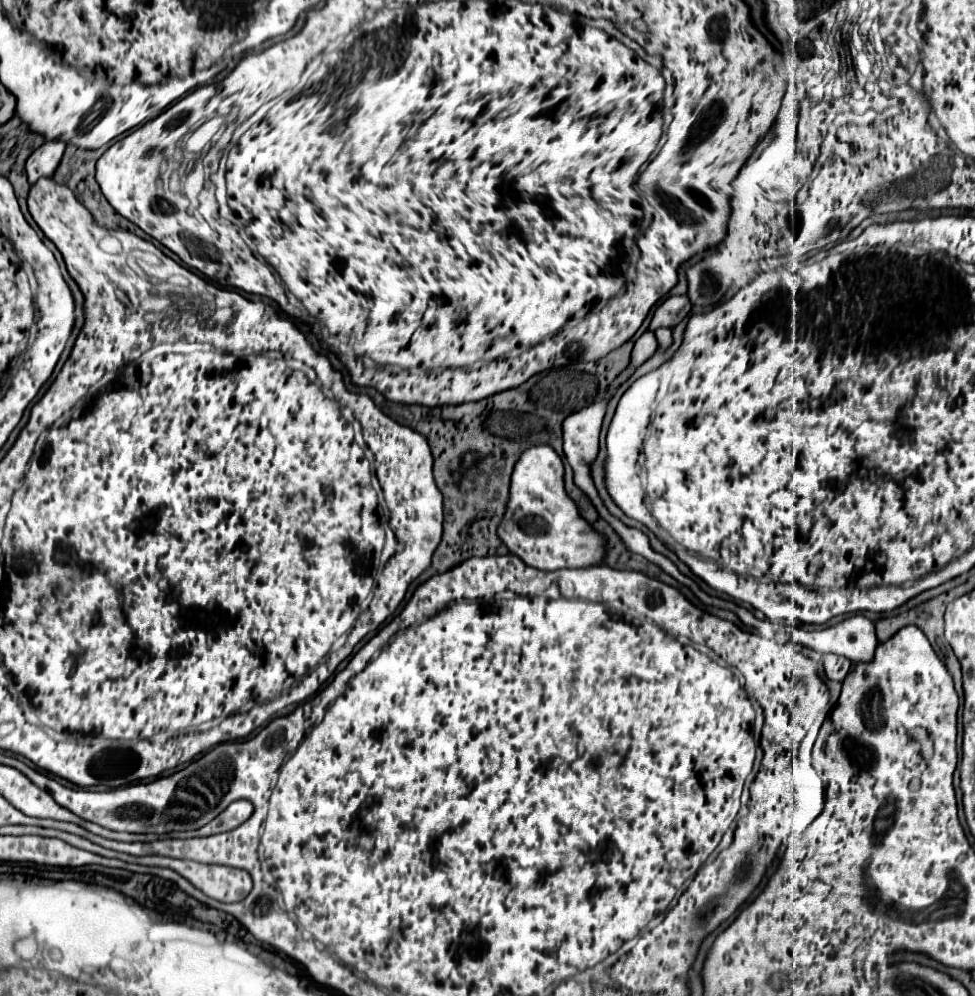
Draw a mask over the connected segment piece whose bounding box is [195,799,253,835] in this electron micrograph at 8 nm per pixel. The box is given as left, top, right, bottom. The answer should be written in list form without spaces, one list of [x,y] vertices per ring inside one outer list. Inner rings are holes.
[[[243,799],[235,801],[221,815],[217,815],[211,823],[197,829],[195,835],[215,835],[215,833],[231,831],[231,829],[239,827],[241,823],[245,823],[251,817],[251,813],[253,813],[253,805],[249,801],[243,801]]]

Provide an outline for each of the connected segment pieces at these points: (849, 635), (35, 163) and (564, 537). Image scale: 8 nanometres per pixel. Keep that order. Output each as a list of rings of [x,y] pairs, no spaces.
[[[853,615],[823,631],[799,629],[799,645],[819,653],[843,655],[853,663],[871,661],[877,643],[875,627],[865,615]]]
[[[47,141],[43,143],[33,155],[27,159],[27,179],[33,185],[41,177],[51,177],[63,157],[65,143],[61,141]]]
[[[535,445],[527,449],[519,461],[511,477],[507,513],[499,525],[499,537],[509,551],[521,557],[529,567],[541,571],[599,565],[607,555],[605,535],[597,533],[581,517],[575,501],[565,493],[561,457],[549,445]]]

